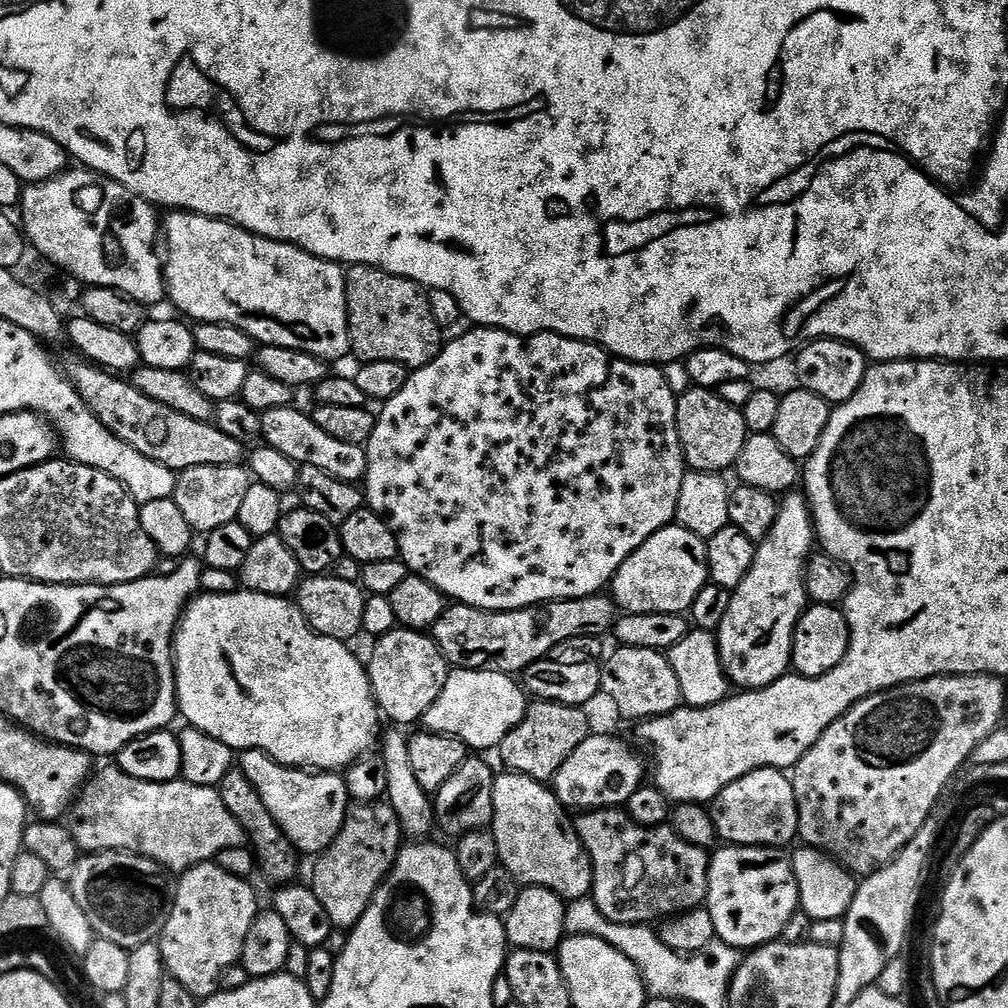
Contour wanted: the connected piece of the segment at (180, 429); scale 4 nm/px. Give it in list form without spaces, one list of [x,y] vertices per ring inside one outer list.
[[[75,358],[66,367],[66,375],[73,387],[90,406],[90,410],[122,442],[134,446],[138,454],[158,462],[179,474],[194,466],[230,466],[239,465],[245,459],[245,445],[234,442],[230,434],[222,434],[215,423],[198,422],[194,418],[186,418],[186,414],[178,414],[178,410],[170,410],[170,406],[162,406],[162,402],[154,402],[154,398],[146,398],[127,379],[113,374],[91,362]]]

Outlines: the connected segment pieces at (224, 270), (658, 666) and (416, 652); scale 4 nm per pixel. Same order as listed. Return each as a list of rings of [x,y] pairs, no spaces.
[[[169,211],[163,217],[162,232],[162,267],[164,269],[166,296],[169,301],[172,299],[172,304],[178,311],[185,312],[189,316],[189,318],[187,317],[189,321],[202,324],[229,324],[251,336],[257,345],[273,344],[274,346],[286,346],[294,350],[306,350],[306,354],[314,354],[318,358],[329,362],[335,362],[335,360],[342,359],[344,355],[346,357],[349,355],[348,303],[346,302],[348,277],[345,269],[336,261],[323,260],[293,244],[283,244],[280,240],[267,240],[264,236],[255,236],[245,228],[239,228],[236,224],[229,224],[226,220],[214,220],[210,216],[200,216],[196,212]]]
[[[623,646],[615,650],[617,652],[609,658],[608,665],[603,665],[602,688],[614,700],[625,721],[639,722],[652,720],[656,716],[669,716],[675,708],[681,707],[678,677],[674,675],[665,653]]]
[[[399,626],[373,644],[376,645],[372,648],[372,657],[366,660],[366,667],[377,709],[396,724],[419,725],[426,710],[430,710],[438,694],[442,694],[442,686],[446,686],[450,671],[447,658],[431,635]]]

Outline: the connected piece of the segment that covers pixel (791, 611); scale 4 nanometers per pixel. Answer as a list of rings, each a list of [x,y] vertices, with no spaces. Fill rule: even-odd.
[[[796,494],[785,495],[779,501],[776,521],[759,541],[754,562],[744,581],[732,592],[726,618],[722,618],[714,633],[716,649],[729,685],[736,687],[737,684],[740,690],[765,688],[786,675],[792,662],[792,636],[796,633],[796,623],[810,604],[808,591],[804,589],[804,570],[814,552],[814,525],[807,499],[800,494],[792,495]]]

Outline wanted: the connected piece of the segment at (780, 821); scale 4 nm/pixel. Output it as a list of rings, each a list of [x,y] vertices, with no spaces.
[[[759,768],[734,782],[730,782],[712,801],[710,811],[717,837],[728,846],[780,850],[783,849],[783,844],[790,843],[792,839],[795,841],[800,830],[791,779],[778,768]]]

